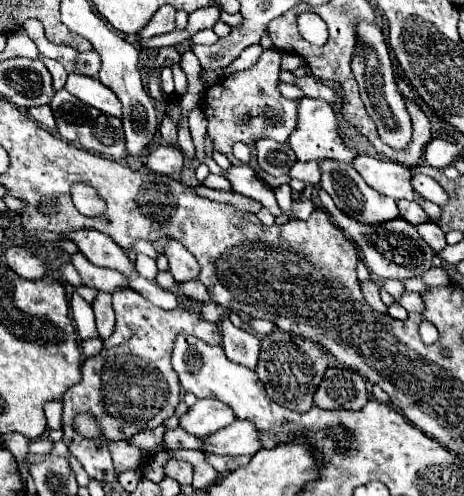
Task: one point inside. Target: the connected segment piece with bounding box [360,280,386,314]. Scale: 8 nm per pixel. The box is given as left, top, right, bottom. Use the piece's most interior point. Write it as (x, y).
(370, 289)

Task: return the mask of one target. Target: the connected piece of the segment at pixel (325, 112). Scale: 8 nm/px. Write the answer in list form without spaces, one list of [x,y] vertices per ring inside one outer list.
[[[302,98],[300,100],[300,122],[298,128],[290,134],[288,144],[296,152],[296,158],[300,162],[310,162],[310,160],[338,160],[338,162],[350,162],[356,152],[346,148],[338,134],[338,120],[332,110],[332,106],[326,100],[320,98]]]

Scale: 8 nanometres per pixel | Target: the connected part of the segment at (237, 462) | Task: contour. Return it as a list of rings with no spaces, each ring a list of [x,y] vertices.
[[[206,454],[206,460],[210,462],[210,466],[218,472],[218,474],[228,474],[244,464],[250,462],[250,456],[214,456],[214,454]]]

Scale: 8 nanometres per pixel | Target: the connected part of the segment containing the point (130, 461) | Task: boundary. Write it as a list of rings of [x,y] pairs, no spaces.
[[[126,440],[108,442],[107,444],[116,474],[120,474],[124,470],[130,470],[130,468],[140,468],[142,452],[138,448],[130,446]]]

